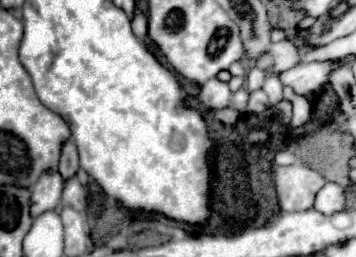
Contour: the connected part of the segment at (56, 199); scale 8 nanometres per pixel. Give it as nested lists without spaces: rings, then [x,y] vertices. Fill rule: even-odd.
[[[42,172],[38,182],[32,186],[32,216],[46,210],[54,210],[60,204],[60,192],[62,192],[62,176],[58,172]]]

